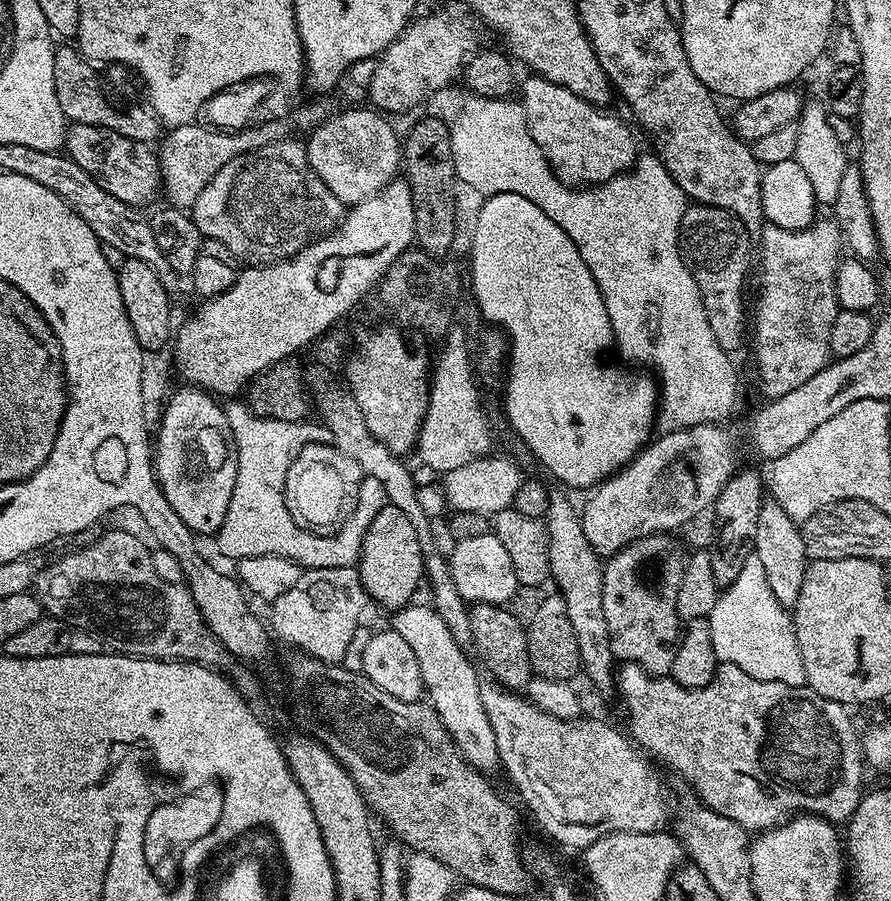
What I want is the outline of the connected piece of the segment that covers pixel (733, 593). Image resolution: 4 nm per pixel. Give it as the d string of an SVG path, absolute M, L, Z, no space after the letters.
M755 554L746 558L746 566L742 566L741 573L738 578L734 578L731 586L721 591L707 622L710 626L710 638L714 642L714 654L720 664L738 666L746 670L746 674L759 680L777 680L783 684L793 684L796 688L807 685L802 654L796 641L796 626L792 623L789 609L780 604L778 598L774 598L774 590L770 590L770 582L766 582L766 569Z

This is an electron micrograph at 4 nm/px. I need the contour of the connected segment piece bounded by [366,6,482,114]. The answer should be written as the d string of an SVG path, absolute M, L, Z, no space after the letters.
M460 6L432 12L421 20L413 19L400 39L378 57L374 78L366 86L371 107L384 114L418 107L431 92L446 87L455 76L457 79L461 75L468 57L481 47L480 31L476 17Z

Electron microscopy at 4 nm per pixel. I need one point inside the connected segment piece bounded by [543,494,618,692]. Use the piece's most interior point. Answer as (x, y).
(578, 570)

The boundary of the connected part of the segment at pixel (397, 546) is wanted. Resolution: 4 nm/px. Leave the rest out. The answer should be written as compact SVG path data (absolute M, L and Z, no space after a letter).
M384 505L366 532L358 561L358 571L369 597L375 603L377 601L388 607L388 610L402 608L411 603L420 580L422 584L425 575L425 555L425 549L418 542L417 531L414 530L410 518L398 507Z

